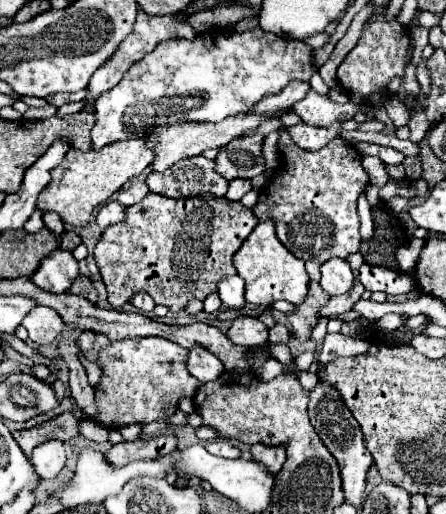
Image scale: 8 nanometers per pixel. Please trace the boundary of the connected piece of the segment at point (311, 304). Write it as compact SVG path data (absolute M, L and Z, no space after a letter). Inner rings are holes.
M315 260L305 262L307 274L309 274L309 292L301 304L295 306L293 312L287 314L287 320L291 324L291 336L299 342L309 342L311 340L311 330L319 320L321 308L329 302L329 296L321 292L319 286L319 264Z

